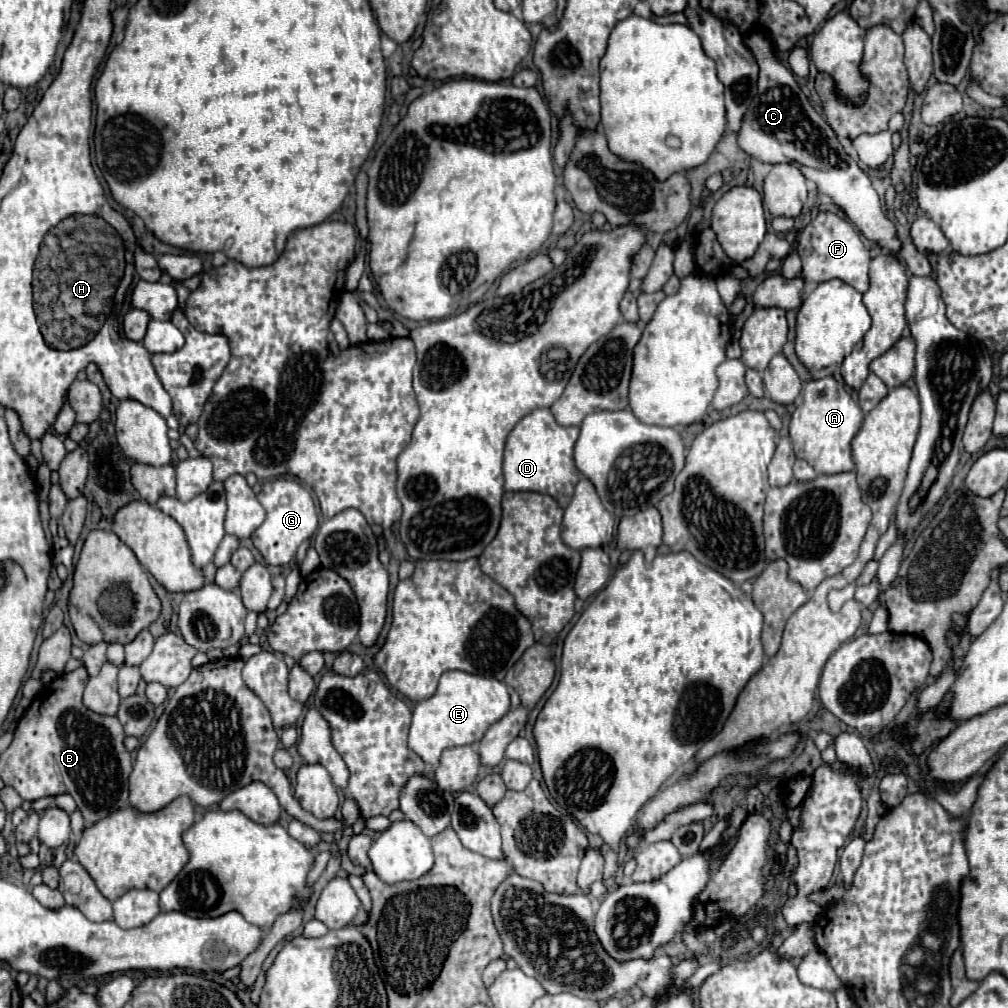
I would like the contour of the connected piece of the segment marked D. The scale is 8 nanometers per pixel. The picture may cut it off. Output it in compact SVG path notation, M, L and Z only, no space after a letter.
M537 408L517 422L505 444L505 490L509 492L541 492L555 496L565 508L581 478L573 462L573 446L579 438L579 426L561 426L555 422L549 408Z

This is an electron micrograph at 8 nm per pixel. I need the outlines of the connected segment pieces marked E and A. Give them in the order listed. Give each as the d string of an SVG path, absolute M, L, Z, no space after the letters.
M449 670L441 676L437 692L417 702L413 710L413 722L409 732L409 748L423 758L429 766L439 766L441 752L447 748L479 742L485 730L505 716L511 708L509 692L497 678L485 678L461 670Z
M833 376L811 380L803 386L803 400L795 408L789 424L795 456L807 460L817 474L841 474L855 470L851 442L863 424L863 412L851 394Z

